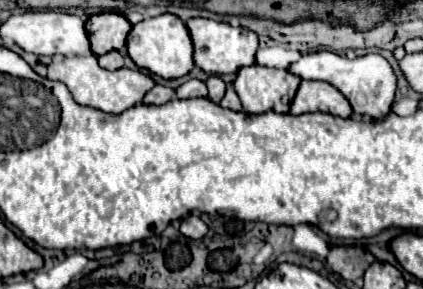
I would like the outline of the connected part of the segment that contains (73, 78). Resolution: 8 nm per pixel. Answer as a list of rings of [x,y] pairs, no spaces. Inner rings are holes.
[[[56,54],[52,62],[48,64],[48,78],[64,82],[74,100],[84,106],[98,108],[102,112],[110,114],[120,114],[130,106],[136,106],[144,100],[148,90],[152,90],[154,80],[152,76],[144,74],[142,70],[130,70],[130,68],[118,68],[118,70],[104,70],[98,66],[98,60],[94,54],[84,54],[84,56],[62,56]]]

